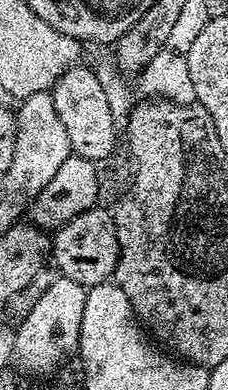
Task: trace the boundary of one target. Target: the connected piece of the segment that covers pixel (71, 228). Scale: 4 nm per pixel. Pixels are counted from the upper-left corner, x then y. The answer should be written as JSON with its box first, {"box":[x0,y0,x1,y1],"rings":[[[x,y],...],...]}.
{"box":[49,208,119,288],"rings":[[[92,208],[78,214],[72,221],[64,222],[53,234],[53,243],[49,252],[52,261],[57,266],[57,272],[69,280],[73,280],[90,288],[108,281],[115,273],[116,262],[119,259],[117,232],[111,234],[115,222],[107,222],[106,209]]]}

